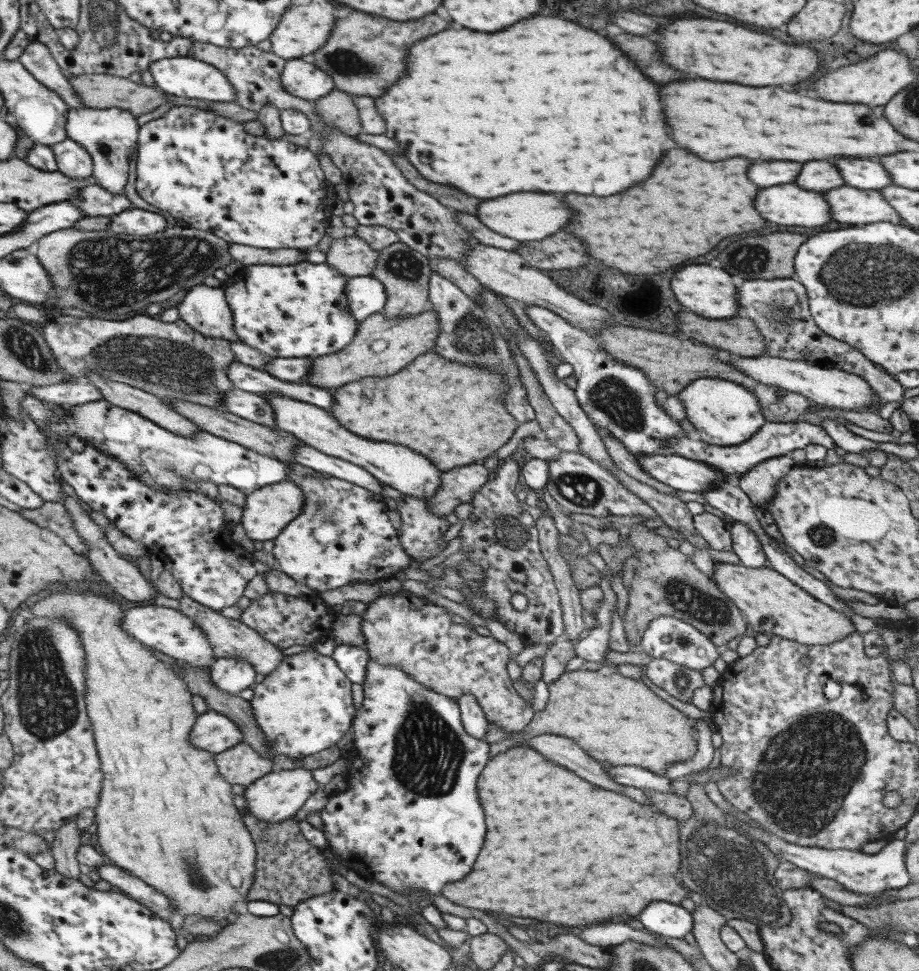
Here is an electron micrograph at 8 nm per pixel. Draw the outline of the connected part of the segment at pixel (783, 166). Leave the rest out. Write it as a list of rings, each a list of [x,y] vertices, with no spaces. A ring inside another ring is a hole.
[[[776,160],[754,162],[748,168],[748,178],[760,188],[790,184],[798,176],[800,166],[802,164],[796,164],[796,162],[776,162]]]

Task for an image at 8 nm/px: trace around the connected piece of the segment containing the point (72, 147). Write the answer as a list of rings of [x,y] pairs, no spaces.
[[[67,138],[50,147],[60,173],[76,180],[84,180],[93,175],[93,160],[83,146]]]

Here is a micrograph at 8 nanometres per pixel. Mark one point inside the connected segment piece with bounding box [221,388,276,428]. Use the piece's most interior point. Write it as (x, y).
(256, 408)

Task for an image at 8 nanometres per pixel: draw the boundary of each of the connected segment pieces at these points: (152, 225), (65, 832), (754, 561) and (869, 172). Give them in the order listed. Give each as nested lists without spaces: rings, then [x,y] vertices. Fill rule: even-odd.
[[[132,207],[111,216],[109,231],[130,236],[146,236],[166,230],[166,218],[158,213]]]
[[[71,816],[55,832],[54,843],[50,850],[55,860],[54,869],[68,878],[78,878],[80,876],[80,866],[76,858],[76,851],[80,846],[80,836],[77,816]]]
[[[742,522],[729,525],[732,533],[732,551],[740,557],[740,564],[750,568],[764,568],[767,559],[762,550],[762,544],[750,526]]]
[[[834,158],[834,164],[842,170],[846,186],[854,186],[860,190],[880,190],[892,184],[888,172],[878,162],[862,158]]]

